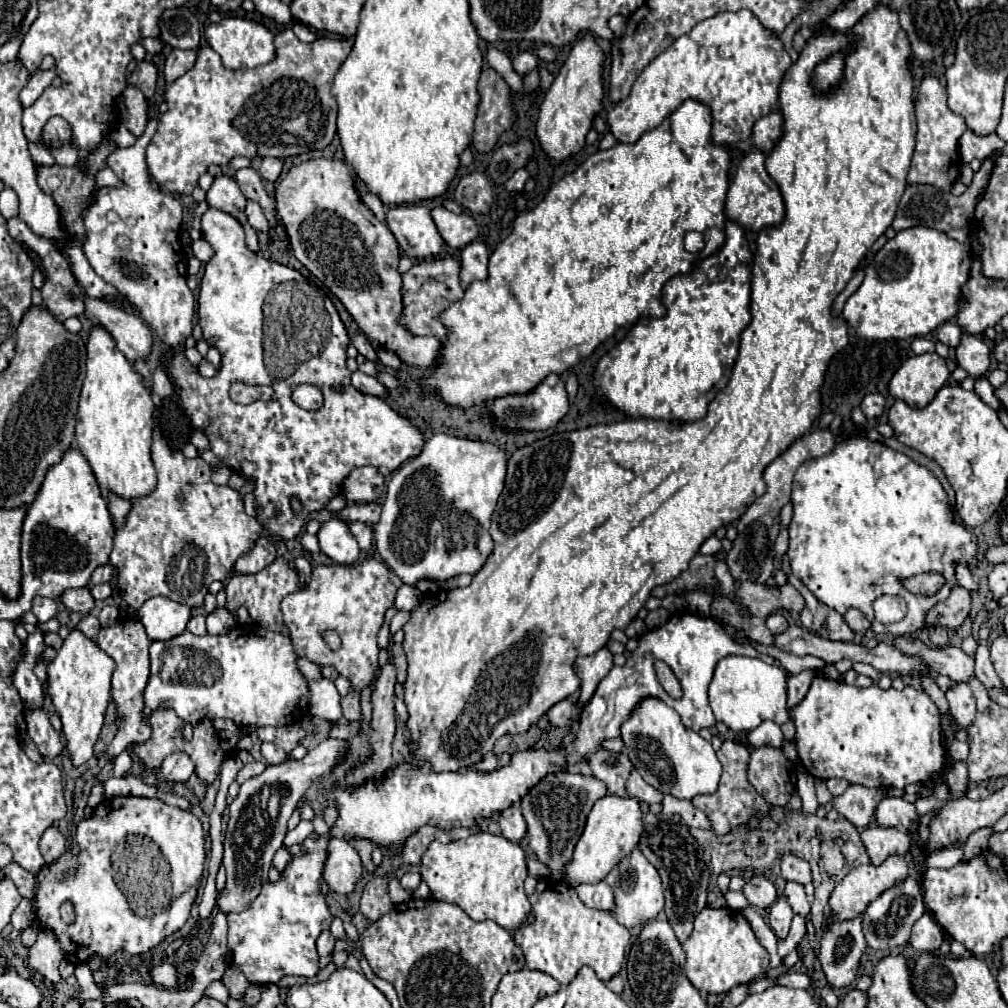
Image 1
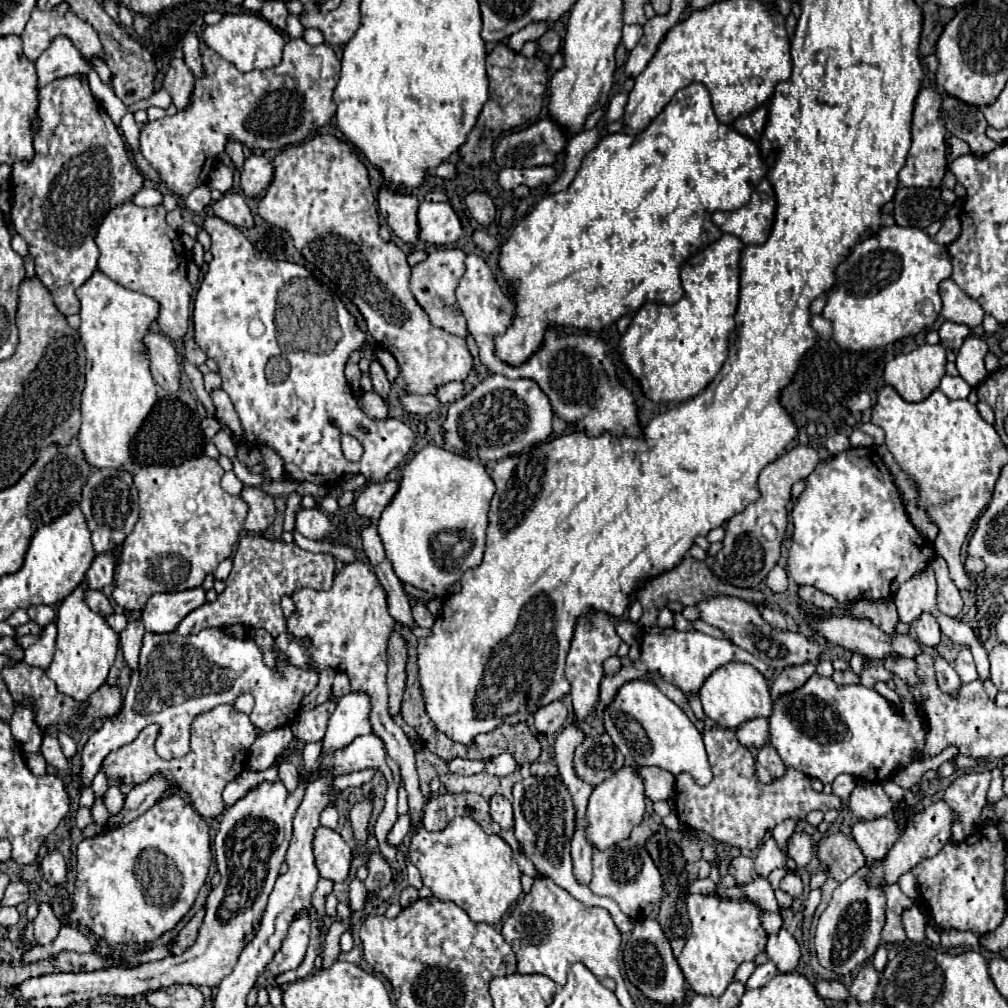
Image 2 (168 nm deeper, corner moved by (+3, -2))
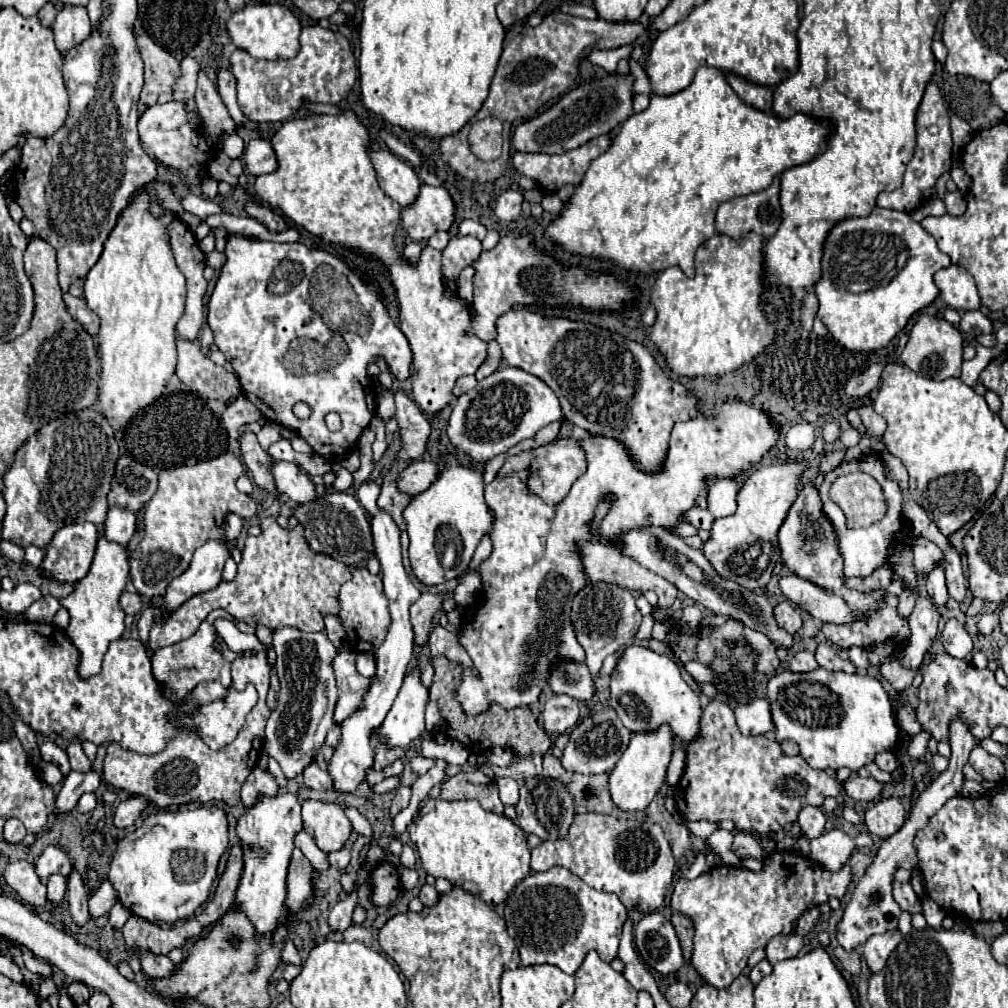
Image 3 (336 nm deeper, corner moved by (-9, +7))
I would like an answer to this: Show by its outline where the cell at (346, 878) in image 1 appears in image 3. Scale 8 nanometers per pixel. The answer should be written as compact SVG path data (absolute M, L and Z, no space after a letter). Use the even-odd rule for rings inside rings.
M306 799L302 803L302 821L304 831L324 853L340 849L348 841L348 835L352 831L352 825L338 803Z

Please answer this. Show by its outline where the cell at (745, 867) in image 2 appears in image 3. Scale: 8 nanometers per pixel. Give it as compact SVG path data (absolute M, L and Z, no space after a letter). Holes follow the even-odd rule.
M738 831L734 835L734 841L732 841L732 851L742 859L742 857L756 857L756 859L764 859L764 851L762 847L758 845L758 841L750 835L750 833L744 833L744 831Z

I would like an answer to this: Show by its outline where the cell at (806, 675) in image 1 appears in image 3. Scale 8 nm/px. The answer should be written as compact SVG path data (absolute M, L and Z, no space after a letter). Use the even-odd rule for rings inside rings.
M798 651L790 663L788 663L788 669L790 671L796 671L796 673L806 673L806 671L814 671L818 667L816 659L814 659L814 653L810 651Z

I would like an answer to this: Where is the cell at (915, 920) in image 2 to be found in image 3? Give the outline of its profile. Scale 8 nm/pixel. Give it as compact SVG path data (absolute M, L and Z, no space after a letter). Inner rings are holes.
M894 879L892 881L892 895L894 895L896 903L902 909L906 909L910 913L920 913L922 911L920 901L918 901L918 897L916 897L916 893L914 893L914 889L912 889L910 883L900 883L900 881Z

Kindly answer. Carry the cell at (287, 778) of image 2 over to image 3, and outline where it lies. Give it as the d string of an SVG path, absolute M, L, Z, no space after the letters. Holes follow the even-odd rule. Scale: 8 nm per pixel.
M312 763L310 767L304 769L304 783L310 789L318 789L318 791L330 791L332 789L332 779L326 771L322 771L316 763Z

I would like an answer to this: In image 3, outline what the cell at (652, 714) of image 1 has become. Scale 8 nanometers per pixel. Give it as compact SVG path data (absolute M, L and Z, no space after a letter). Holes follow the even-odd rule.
M628 645L618 657L618 663L612 671L610 691L612 691L610 707L618 713L624 727L630 729L632 733L654 731L666 723L672 727L676 739L680 741L696 739L700 731L698 723L700 723L702 707L698 695L682 679L680 669L670 657L660 655L650 647Z

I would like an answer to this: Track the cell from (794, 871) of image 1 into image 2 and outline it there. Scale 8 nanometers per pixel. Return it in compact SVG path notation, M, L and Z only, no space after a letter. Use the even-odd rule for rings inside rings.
M800 832L800 834L792 834L786 846L786 856L790 856L798 870L804 870L812 858L812 840L808 834Z

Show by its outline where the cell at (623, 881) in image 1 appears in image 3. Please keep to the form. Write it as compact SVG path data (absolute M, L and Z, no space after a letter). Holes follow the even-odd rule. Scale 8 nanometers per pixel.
M576 813L564 839L542 841L532 849L532 871L546 871L562 865L598 891L616 893L628 911L654 913L672 893L674 857L670 845L656 823L638 819L616 819L600 813Z

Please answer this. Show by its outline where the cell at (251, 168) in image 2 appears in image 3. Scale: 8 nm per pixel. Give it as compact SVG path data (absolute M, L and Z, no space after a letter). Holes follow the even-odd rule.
M252 139L244 149L244 165L246 165L246 171L254 177L272 173L278 167L278 161L270 141Z

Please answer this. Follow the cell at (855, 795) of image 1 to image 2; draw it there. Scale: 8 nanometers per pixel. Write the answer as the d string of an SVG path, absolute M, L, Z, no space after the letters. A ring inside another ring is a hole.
M706 730L704 744L714 772L712 782L708 786L696 786L690 774L680 774L676 778L674 802L676 812L684 824L710 834L718 842L742 850L756 850L764 834L774 830L774 826L778 826L786 818L804 820L812 810L842 812L846 806L846 802L834 794L814 792L810 788L810 778L794 768L788 768L784 778L774 780L772 784L760 784L754 774L754 756L736 740L734 730Z

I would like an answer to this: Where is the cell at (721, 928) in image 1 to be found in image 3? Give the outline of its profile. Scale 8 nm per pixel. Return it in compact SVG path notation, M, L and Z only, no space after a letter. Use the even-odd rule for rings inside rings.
M774 851L768 857L764 857L762 863L764 863L764 867L760 871L748 871L744 867L732 867L732 865L716 865L692 881L678 879L674 883L670 909L684 913L694 923L692 965L706 983L710 983L718 989L728 987L742 973L742 969L746 967L746 961L754 949L766 947L766 943L774 935L784 933L784 929L788 929L788 933L792 933L798 917L806 909L822 905L830 897L842 899L852 881L850 863L844 863L844 867L840 871L828 871L798 851Z

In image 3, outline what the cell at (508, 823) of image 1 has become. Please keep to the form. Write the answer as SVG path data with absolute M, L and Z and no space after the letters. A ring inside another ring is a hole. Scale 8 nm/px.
M502 777L496 781L500 789L500 799L504 805L516 805L518 803L518 783L512 777Z

